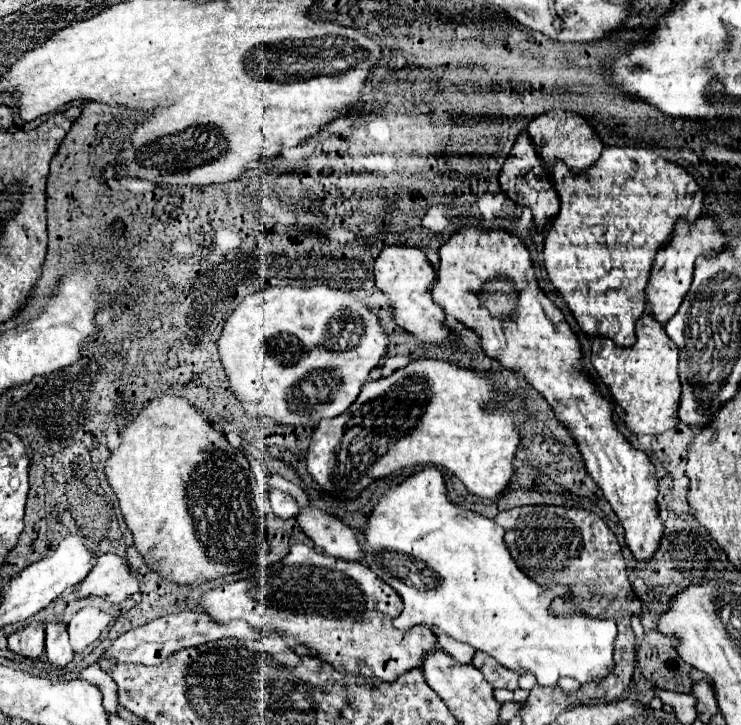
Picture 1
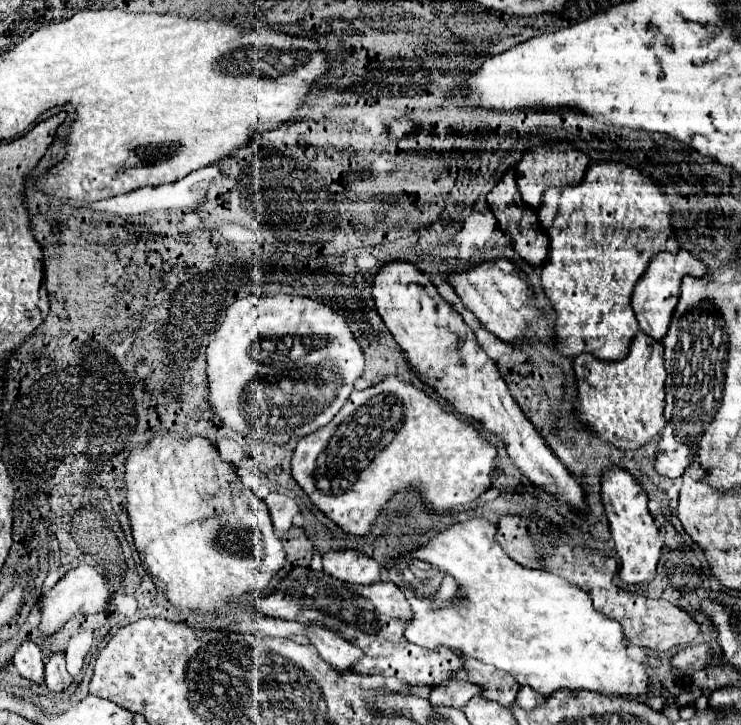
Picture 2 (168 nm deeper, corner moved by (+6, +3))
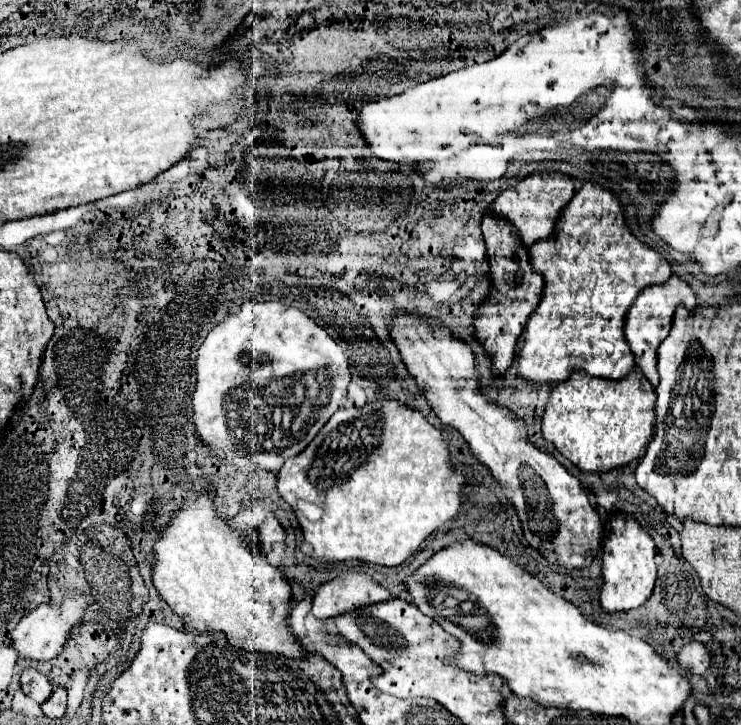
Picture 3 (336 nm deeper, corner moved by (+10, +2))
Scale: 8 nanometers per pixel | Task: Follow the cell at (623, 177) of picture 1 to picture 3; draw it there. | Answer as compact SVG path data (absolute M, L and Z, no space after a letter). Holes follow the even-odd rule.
M584 182L576 190L570 204L562 210L562 218L558 220L552 236L536 242L528 250L528 256L534 272L544 278L544 290L542 300L528 318L524 330L524 346L518 356L520 376L534 384L558 384L578 370L598 378L626 378L634 368L634 356L624 338L624 316L644 288L668 282L672 270L658 252L632 236L622 218L622 204L616 194L596 182Z

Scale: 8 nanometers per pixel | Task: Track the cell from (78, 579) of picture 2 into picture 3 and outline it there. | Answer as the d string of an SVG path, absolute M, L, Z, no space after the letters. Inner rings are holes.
M64 590L62 600L54 600L48 604L38 606L32 610L28 616L24 616L18 626L12 632L12 646L18 652L18 658L28 658L36 662L46 662L52 660L64 646L68 632L82 620L84 610L86 610L86 598L82 596L80 590Z

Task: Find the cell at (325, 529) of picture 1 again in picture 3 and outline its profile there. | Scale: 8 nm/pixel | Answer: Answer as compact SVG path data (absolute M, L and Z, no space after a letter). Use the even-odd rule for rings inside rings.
M344 572L340 578L320 586L320 590L316 592L314 596L314 602L312 602L312 614L320 620L322 624L322 632L326 636L326 642L330 642L332 646L340 646L342 640L340 634L334 634L334 630L330 630L330 624L328 620L330 618L336 618L338 614L346 614L346 612L352 612L356 608L362 608L362 606L368 606L368 604L378 604L378 602L384 602L384 600L390 600L390 592L386 588L382 588L380 584L376 584L368 574L362 574L362 572Z

